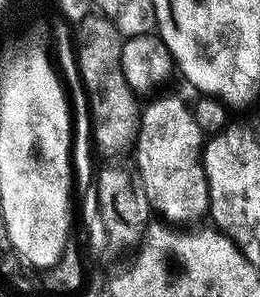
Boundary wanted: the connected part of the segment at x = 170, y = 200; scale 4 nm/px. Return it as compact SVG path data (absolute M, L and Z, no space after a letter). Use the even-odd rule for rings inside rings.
M160 96L147 105L143 105L140 113L140 131L136 133L135 171L138 173L140 185L149 205L161 212L163 219L172 226L188 226L193 222L200 222L208 216L208 183L204 173L202 153L206 143L205 133L201 132L198 122L194 118L192 108L184 105L176 96Z

